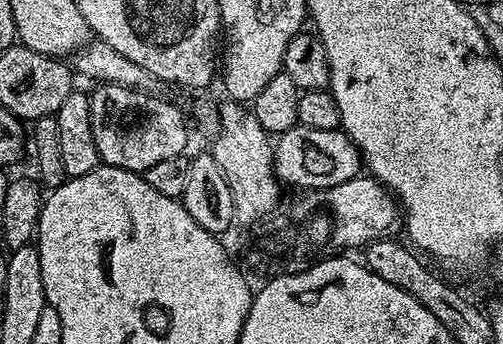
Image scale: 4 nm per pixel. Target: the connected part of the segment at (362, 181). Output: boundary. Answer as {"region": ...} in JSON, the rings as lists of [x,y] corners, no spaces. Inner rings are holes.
{"region":[[[361,173],[356,179],[341,185],[328,187],[321,199],[327,205],[326,214],[331,218],[330,242],[334,246],[366,248],[372,239],[386,236],[390,232],[387,230],[394,225],[395,218],[398,220],[401,215],[391,192],[367,173]]]}

